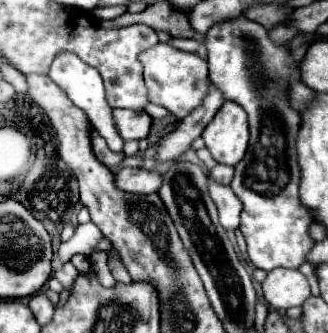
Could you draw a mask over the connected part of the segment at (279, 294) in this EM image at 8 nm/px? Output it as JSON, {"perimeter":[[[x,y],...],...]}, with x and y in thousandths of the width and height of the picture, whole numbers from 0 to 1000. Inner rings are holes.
{"perimeter":[[[848,802],[805,838],[799,880],[835,928],[860,934],[878,922],[915,922],[945,886],[945,856],[909,808]]]}

